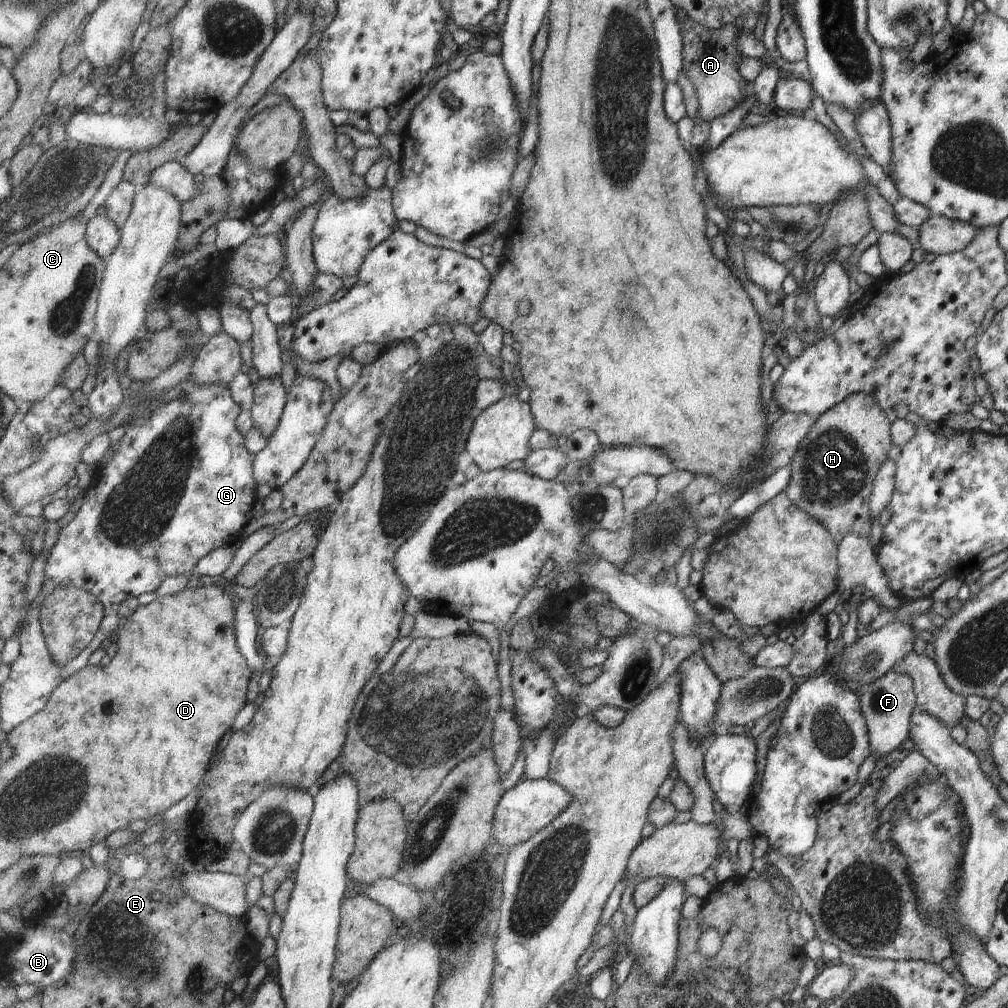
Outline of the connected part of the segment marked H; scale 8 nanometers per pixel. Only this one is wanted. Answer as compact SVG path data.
M863 393L846 396L816 416L807 436L800 440L788 464L787 500L822 524L835 546L845 534L857 534L867 539L871 484L891 445L890 424L873 396Z

